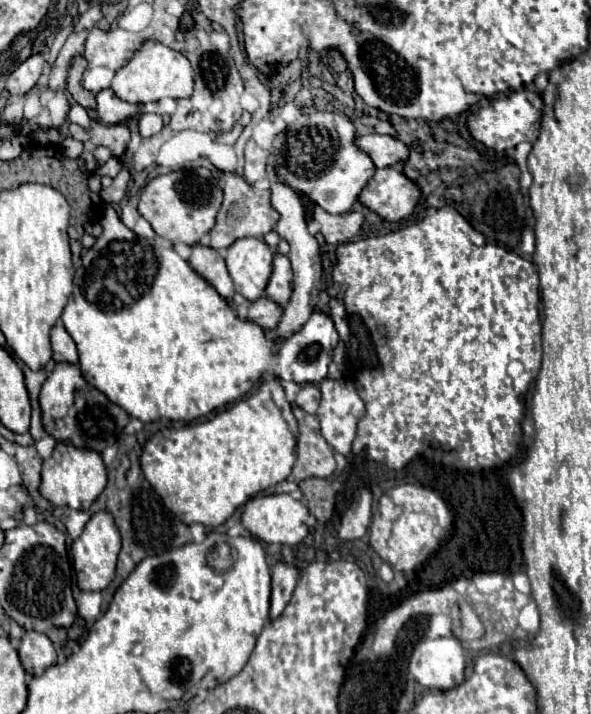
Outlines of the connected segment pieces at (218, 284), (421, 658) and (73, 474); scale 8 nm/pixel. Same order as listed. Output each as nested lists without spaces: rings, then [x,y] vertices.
[[[196,245],[192,247],[192,257],[188,263],[200,277],[204,277],[218,291],[220,297],[224,297],[226,301],[234,299],[234,285],[226,269],[224,255],[220,251]]]
[[[456,637],[420,641],[412,651],[408,671],[422,687],[440,691],[454,689],[464,681],[466,671],[462,643]]]
[[[68,441],[56,443],[54,453],[48,461],[42,463],[42,481],[40,481],[40,493],[52,501],[54,507],[70,507],[86,511],[94,499],[104,491],[106,487],[106,465],[102,457],[96,451],[76,449]]]

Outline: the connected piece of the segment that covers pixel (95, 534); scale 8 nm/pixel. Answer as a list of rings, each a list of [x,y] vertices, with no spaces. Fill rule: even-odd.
[[[98,511],[90,517],[90,521],[84,527],[84,533],[72,543],[72,555],[74,555],[74,567],[78,575],[78,587],[82,591],[102,591],[110,585],[114,579],[116,569],[116,557],[120,551],[120,533],[114,525],[114,519],[108,511]]]

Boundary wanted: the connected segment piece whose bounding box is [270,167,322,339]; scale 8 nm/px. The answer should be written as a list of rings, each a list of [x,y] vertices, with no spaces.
[[[270,169],[270,193],[272,193],[272,207],[278,211],[280,219],[276,223],[276,233],[288,241],[290,245],[290,263],[292,263],[292,271],[294,271],[294,293],[290,297],[290,303],[286,305],[278,329],[276,329],[276,337],[278,339],[288,339],[292,337],[292,333],[296,333],[296,329],[300,329],[300,325],[304,325],[304,321],[308,321],[308,317],[312,315],[316,303],[318,303],[318,293],[320,293],[320,279],[322,279],[322,257],[318,251],[318,241],[314,235],[308,233],[306,229],[306,219],[304,219],[304,207],[300,197],[296,195],[296,191],[292,187],[288,187],[284,181],[278,179],[276,169]]]

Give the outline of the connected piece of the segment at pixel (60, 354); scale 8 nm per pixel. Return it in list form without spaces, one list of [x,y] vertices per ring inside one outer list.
[[[62,325],[52,327],[52,349],[54,349],[54,361],[56,363],[78,365],[76,343],[72,341],[72,337],[68,337],[68,333]]]

